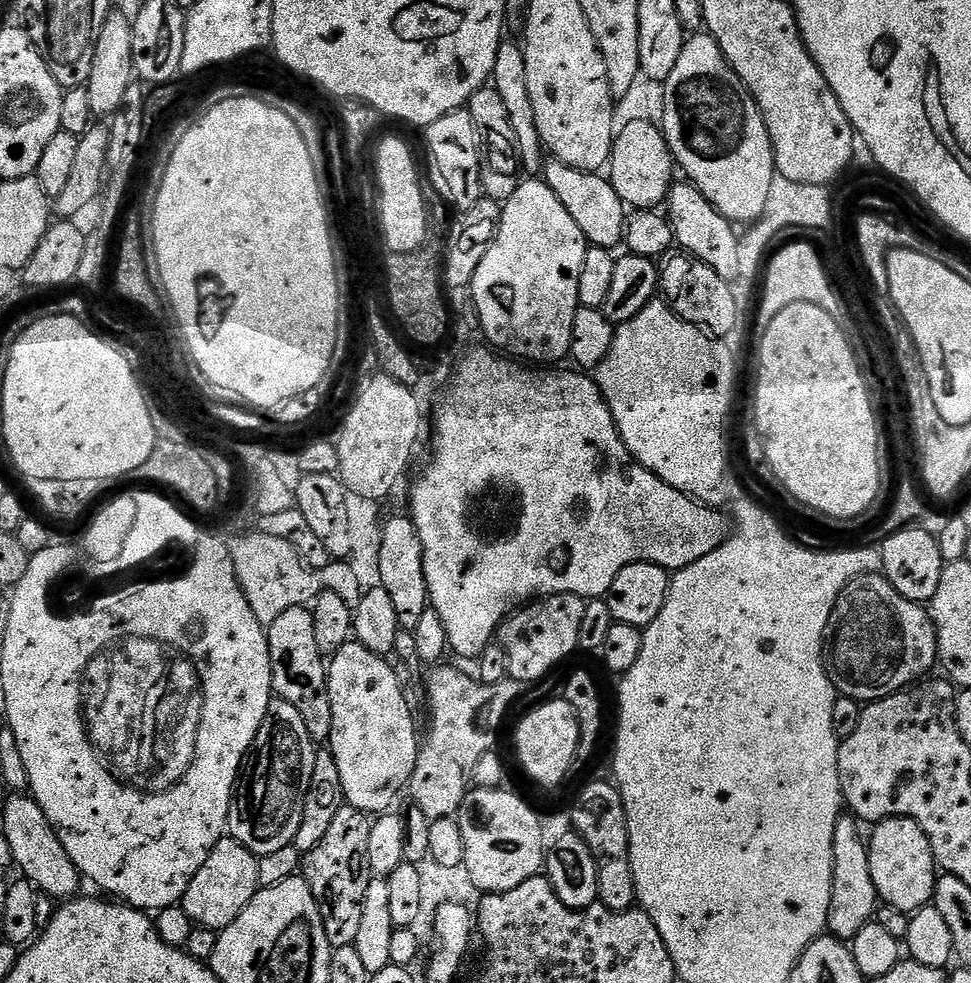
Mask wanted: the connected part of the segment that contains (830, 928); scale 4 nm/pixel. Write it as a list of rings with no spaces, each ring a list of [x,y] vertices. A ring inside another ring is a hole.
[[[842,814],[834,826],[834,886],[830,894],[827,931],[845,942],[851,942],[862,926],[873,923],[878,907],[874,878],[870,878],[868,845],[865,837],[860,837],[859,827],[861,825],[851,814]]]

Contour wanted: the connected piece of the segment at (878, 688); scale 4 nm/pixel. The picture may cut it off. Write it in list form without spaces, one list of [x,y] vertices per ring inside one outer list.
[[[883,575],[858,576],[851,580],[842,590],[830,614],[828,631],[824,637],[824,670],[828,674],[829,685],[839,695],[861,702],[881,700],[915,685],[938,664],[936,628],[932,625],[932,619],[927,607],[902,598],[902,594],[898,594],[898,590],[894,590],[894,586],[890,586]]]

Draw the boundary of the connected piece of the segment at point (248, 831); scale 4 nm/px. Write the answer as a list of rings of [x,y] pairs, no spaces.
[[[279,698],[273,699],[244,766],[240,769],[228,815],[227,835],[246,846],[257,858],[274,854],[274,850],[282,850],[282,846],[293,843],[298,834],[298,826],[302,826],[302,810],[306,802],[306,790],[310,790],[310,774],[314,774],[316,750],[317,745],[306,730],[306,722],[302,722],[302,714],[298,714],[298,710],[290,706],[290,702]]]

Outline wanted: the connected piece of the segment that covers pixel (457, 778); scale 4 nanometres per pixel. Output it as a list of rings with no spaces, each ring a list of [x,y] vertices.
[[[436,666],[428,676],[428,708],[432,711],[432,733],[423,737],[420,753],[410,781],[411,803],[430,821],[447,816],[455,817],[460,811],[472,784],[472,771],[482,754],[493,751],[496,731],[508,712],[508,707],[522,691],[517,681],[506,678],[497,684],[482,684],[475,675],[467,676],[456,668]]]

